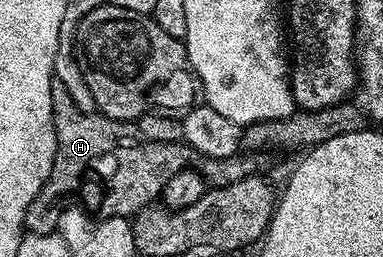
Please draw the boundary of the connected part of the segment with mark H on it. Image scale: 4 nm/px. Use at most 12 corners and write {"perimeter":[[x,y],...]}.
{"perimeter":[[51,88],[57,148],[23,217],[57,230],[55,197],[125,218],[197,155],[138,125],[85,114]]}

